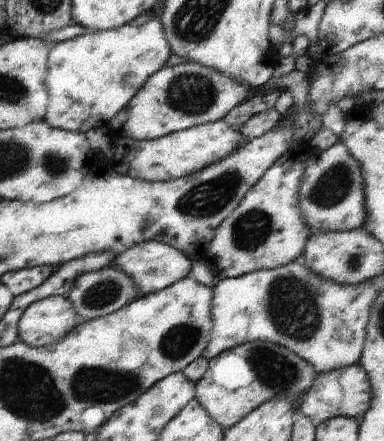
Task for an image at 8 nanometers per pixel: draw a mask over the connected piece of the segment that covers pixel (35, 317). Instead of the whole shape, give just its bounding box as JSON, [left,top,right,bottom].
[18,296,80,348]

